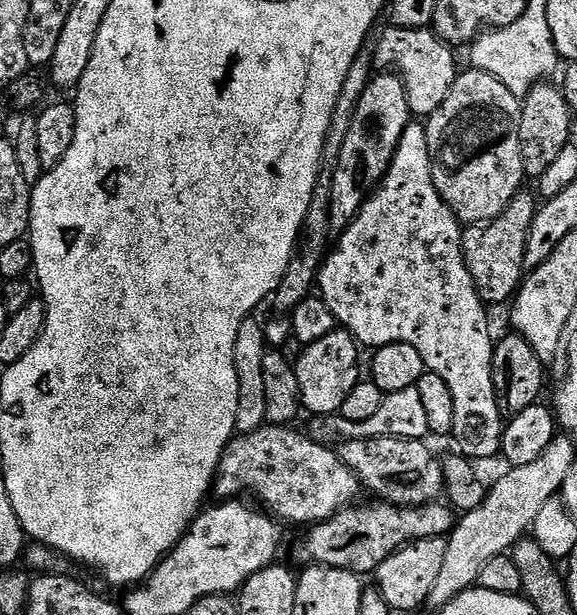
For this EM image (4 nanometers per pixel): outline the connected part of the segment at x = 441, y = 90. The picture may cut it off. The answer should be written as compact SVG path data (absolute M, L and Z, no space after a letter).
M390 27L379 39L378 50L373 50L372 61L379 70L397 72L406 88L411 114L418 119L428 119L440 103L448 99L448 91L452 91L459 75L460 66L454 62L454 53L455 50L430 29Z

